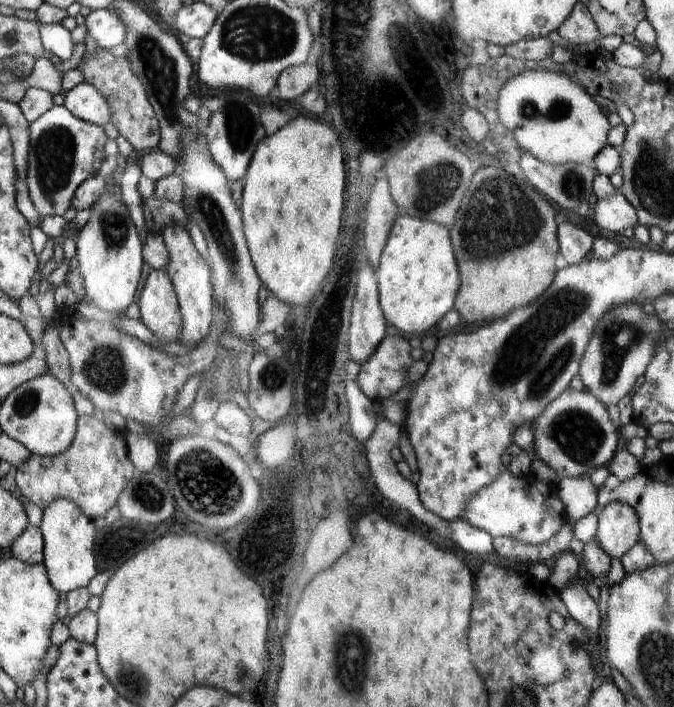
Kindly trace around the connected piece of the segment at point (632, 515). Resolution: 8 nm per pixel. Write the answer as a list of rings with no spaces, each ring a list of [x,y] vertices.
[[[614,501],[598,510],[596,514],[599,522],[595,536],[597,543],[611,559],[620,560],[639,541],[639,518],[637,513],[626,503]]]

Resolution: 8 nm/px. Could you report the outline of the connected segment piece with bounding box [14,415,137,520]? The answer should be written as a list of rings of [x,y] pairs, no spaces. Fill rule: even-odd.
[[[81,415],[77,418],[77,429],[70,446],[60,454],[43,457],[31,454],[18,468],[14,476],[17,488],[28,500],[32,500],[42,510],[53,500],[66,499],[73,502],[88,518],[96,520],[105,516],[117,504],[123,488],[136,476],[134,465],[127,455],[127,443],[123,430],[108,428],[94,415]]]

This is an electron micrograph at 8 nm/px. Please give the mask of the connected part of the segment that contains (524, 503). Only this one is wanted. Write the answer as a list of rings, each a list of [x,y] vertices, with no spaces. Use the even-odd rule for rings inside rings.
[[[504,468],[493,483],[472,495],[466,506],[465,518],[492,538],[512,537],[525,545],[539,545],[548,542],[567,519],[564,503],[557,492],[557,486],[544,484],[530,474],[515,477]]]

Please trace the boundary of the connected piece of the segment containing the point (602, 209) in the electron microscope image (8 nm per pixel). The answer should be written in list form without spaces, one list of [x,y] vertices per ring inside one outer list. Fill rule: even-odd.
[[[620,192],[598,200],[595,206],[592,219],[601,229],[608,232],[622,234],[624,230],[634,229],[639,224],[635,208]]]

